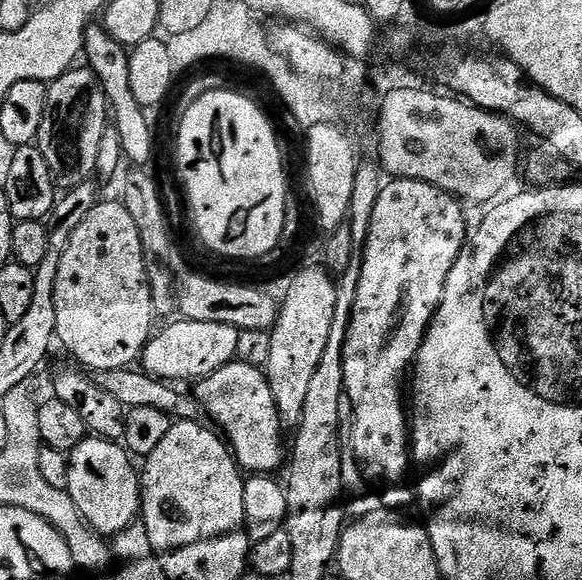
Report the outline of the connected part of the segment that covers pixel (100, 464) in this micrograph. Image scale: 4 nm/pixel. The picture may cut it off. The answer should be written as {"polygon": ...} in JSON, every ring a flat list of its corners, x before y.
{"polygon":[[85,436,72,451,68,463,70,464,70,484,67,491,74,504,78,504,78,512,88,521,97,534,101,536,115,536,127,526,137,521,140,509,140,474,132,467,133,459,121,443,108,442,105,438]]}

